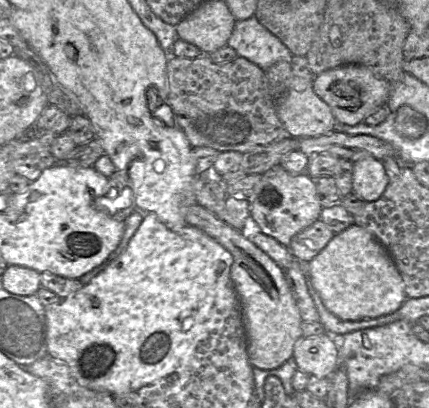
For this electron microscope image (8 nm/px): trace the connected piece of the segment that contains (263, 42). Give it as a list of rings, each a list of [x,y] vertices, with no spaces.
[[[255,16],[236,21],[227,44],[238,56],[246,58],[263,70],[292,55],[285,44]]]

